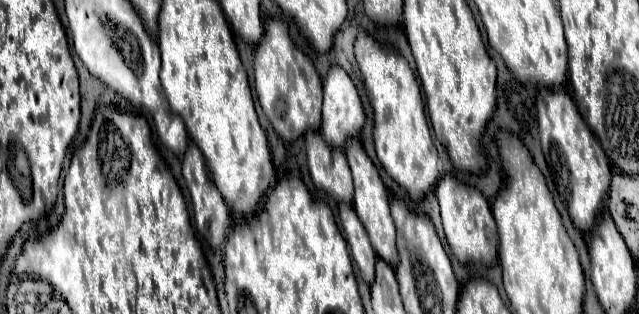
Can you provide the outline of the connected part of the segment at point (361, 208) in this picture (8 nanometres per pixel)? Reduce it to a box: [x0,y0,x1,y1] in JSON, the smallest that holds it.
[344,138,398,266]

